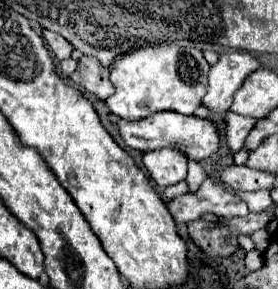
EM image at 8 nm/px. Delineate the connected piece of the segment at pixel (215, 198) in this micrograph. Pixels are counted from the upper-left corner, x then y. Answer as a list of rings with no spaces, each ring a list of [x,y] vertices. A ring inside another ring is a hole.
[[[205,179],[197,193],[185,193],[169,201],[169,211],[177,223],[189,223],[199,219],[203,213],[213,213],[217,217],[243,217],[249,213],[245,201],[229,193],[221,185]]]

